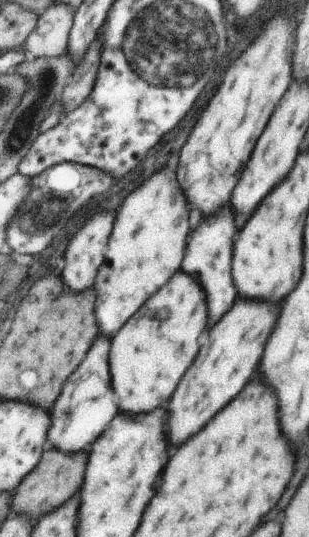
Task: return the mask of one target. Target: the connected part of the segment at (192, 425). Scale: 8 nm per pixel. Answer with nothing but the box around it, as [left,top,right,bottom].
[169,298,277,446]

